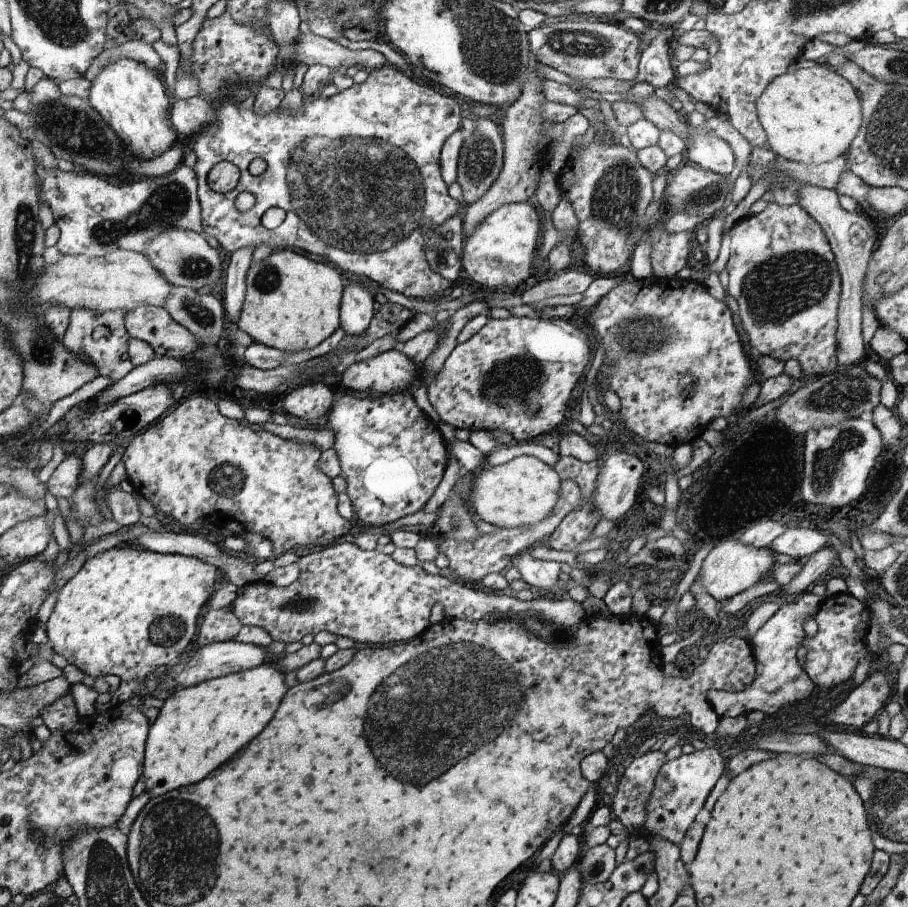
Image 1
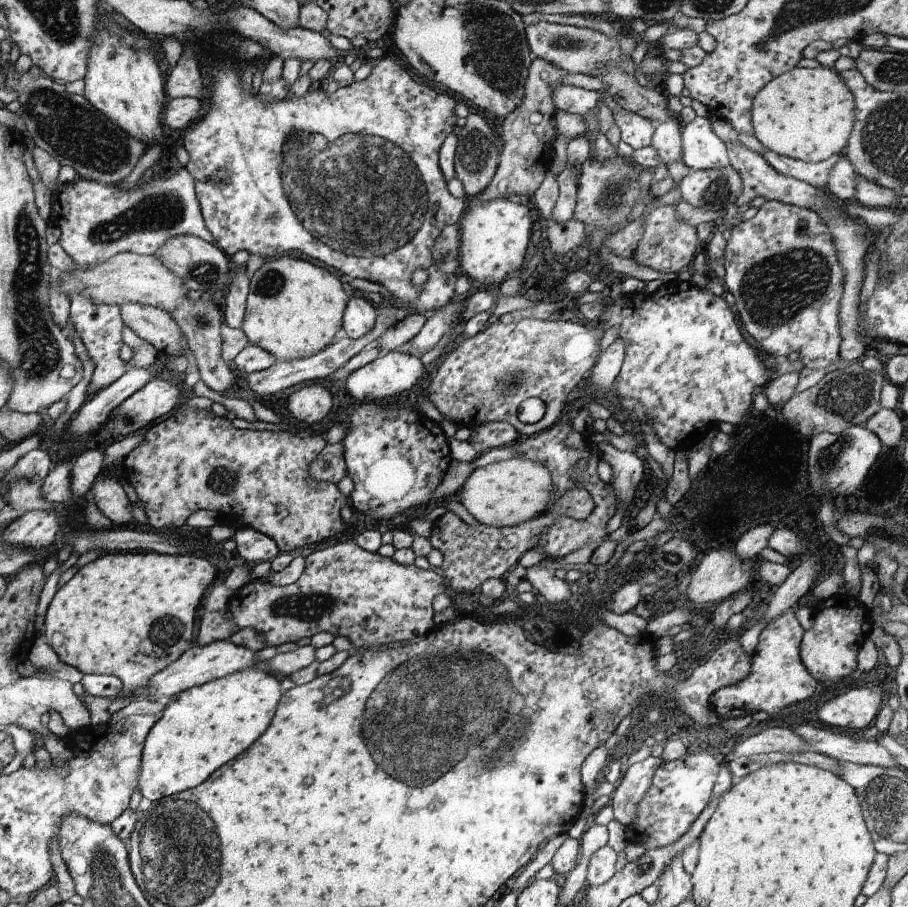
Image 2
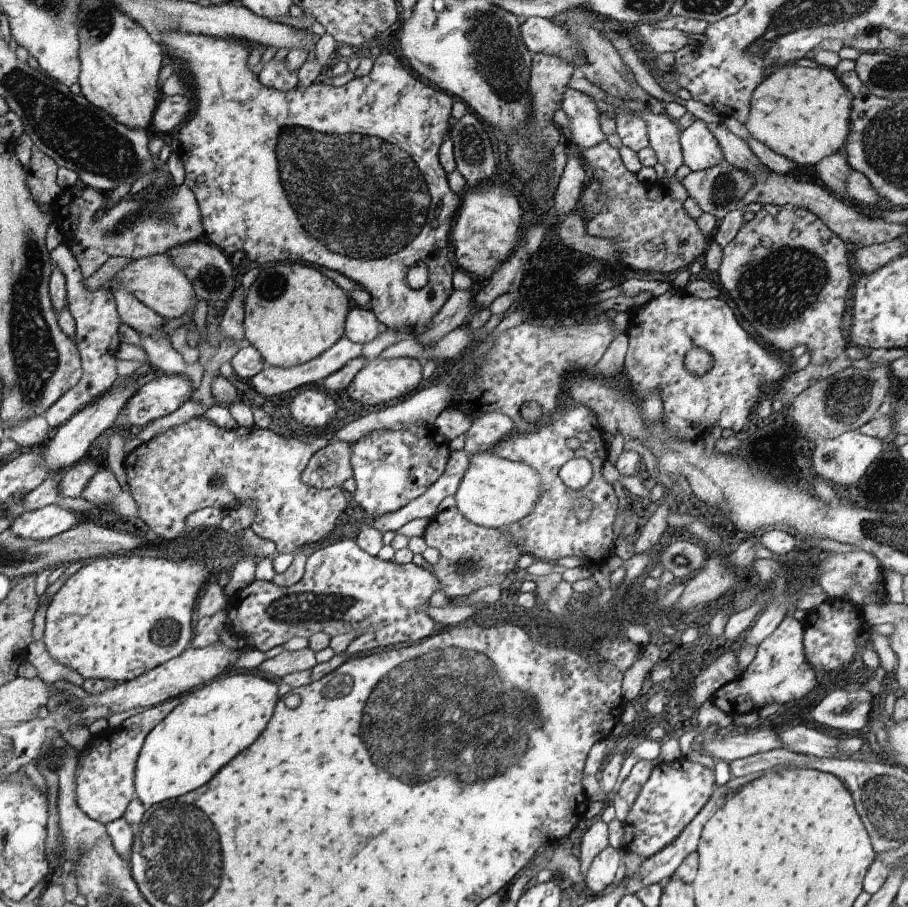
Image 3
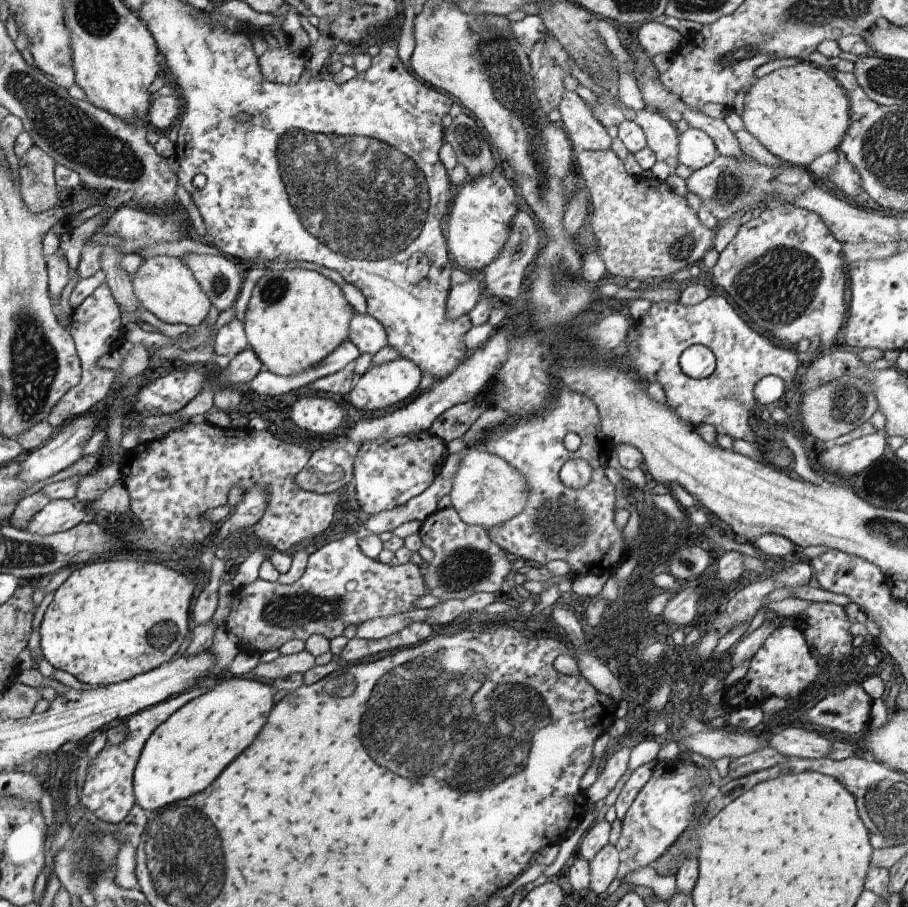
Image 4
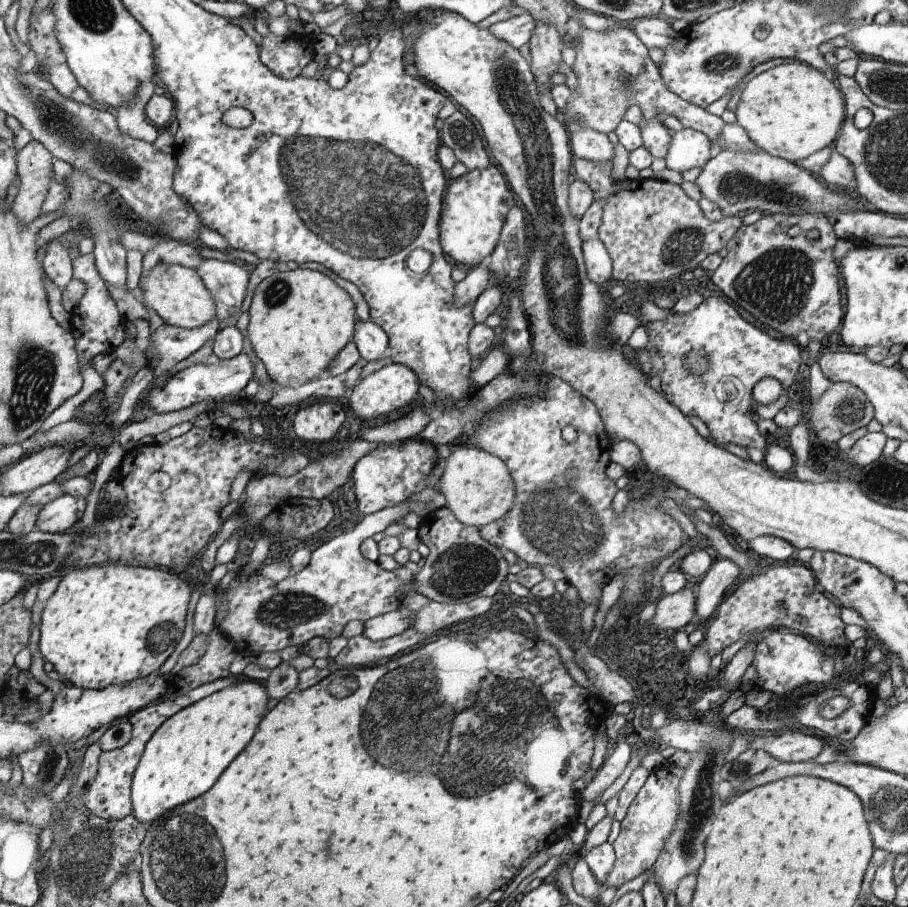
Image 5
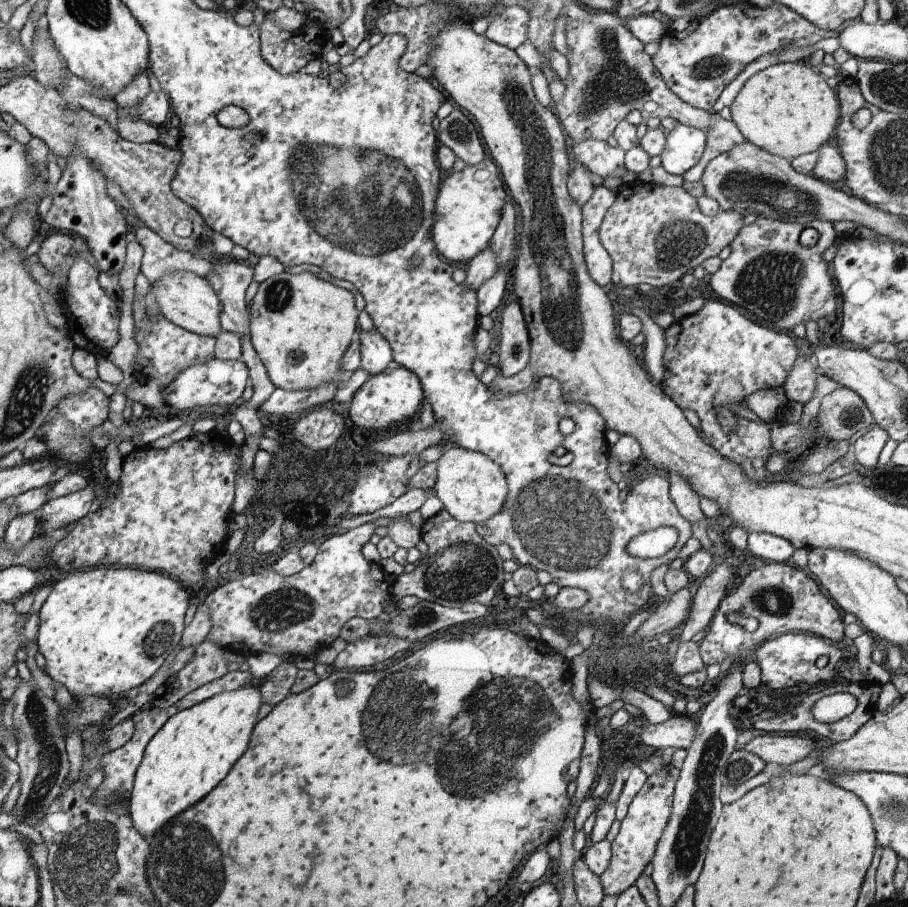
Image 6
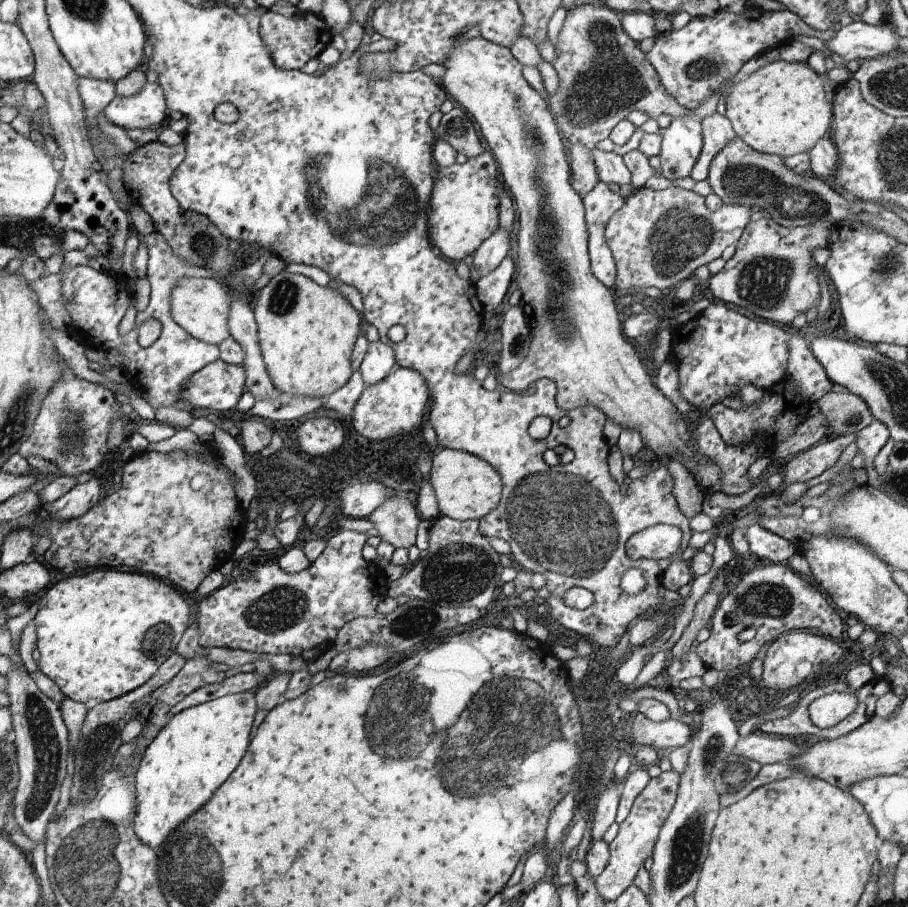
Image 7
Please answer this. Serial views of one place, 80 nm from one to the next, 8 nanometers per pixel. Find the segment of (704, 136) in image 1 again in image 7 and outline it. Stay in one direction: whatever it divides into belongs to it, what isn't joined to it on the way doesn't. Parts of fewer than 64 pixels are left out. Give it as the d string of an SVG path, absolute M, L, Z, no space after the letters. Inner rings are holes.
M732 79L724 85L720 91L714 93L707 101L689 110L689 114L685 117L674 117L671 124L662 130L661 151L659 152L661 160L660 175L668 180L676 180L676 178L686 178L696 164L703 147L703 136L701 129L701 120L706 115L716 112L716 104L722 91L730 87Z

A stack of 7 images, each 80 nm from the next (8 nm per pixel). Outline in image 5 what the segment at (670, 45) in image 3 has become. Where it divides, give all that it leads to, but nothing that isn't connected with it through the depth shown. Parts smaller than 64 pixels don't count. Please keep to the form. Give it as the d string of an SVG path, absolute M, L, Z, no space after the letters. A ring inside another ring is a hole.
M662 16L642 18L635 25L634 32L648 49L660 48L666 50L674 42L674 38L678 36L670 22Z

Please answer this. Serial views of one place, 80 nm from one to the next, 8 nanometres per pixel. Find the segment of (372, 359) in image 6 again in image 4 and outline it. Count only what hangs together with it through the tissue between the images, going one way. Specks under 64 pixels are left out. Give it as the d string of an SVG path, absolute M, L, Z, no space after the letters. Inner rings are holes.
M356 313L350 324L349 339L362 353L374 356L387 342L385 328L370 314Z

